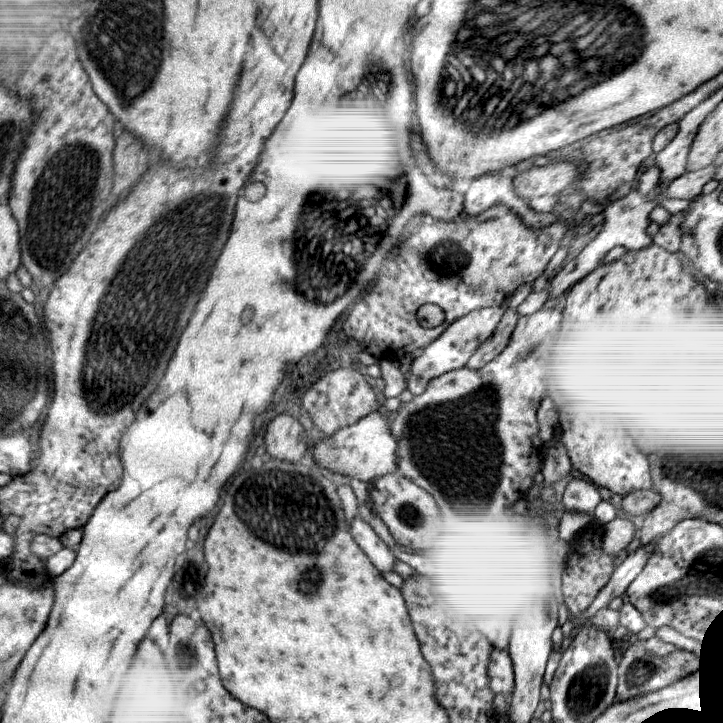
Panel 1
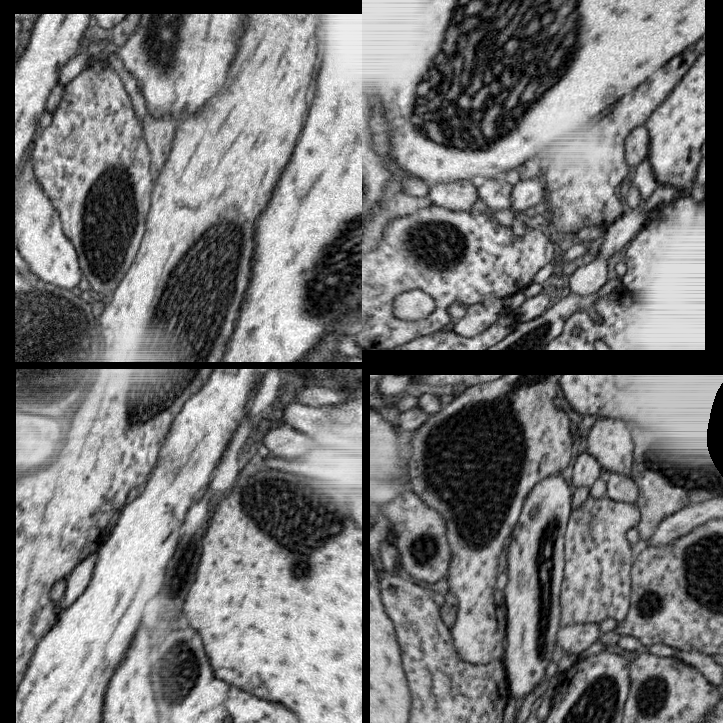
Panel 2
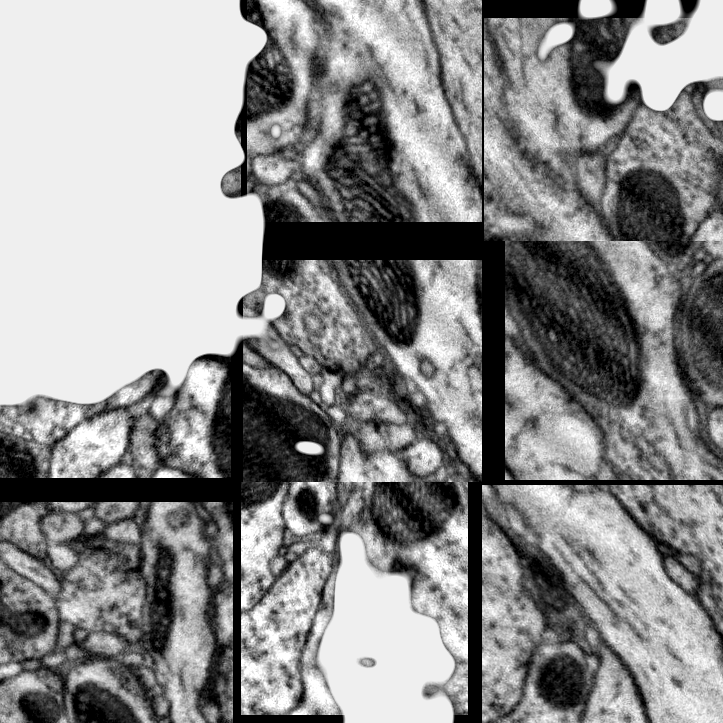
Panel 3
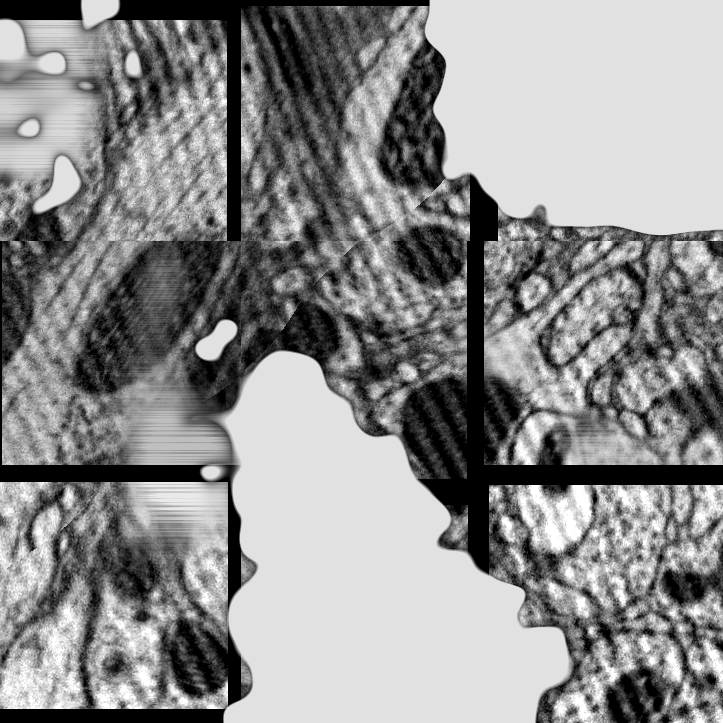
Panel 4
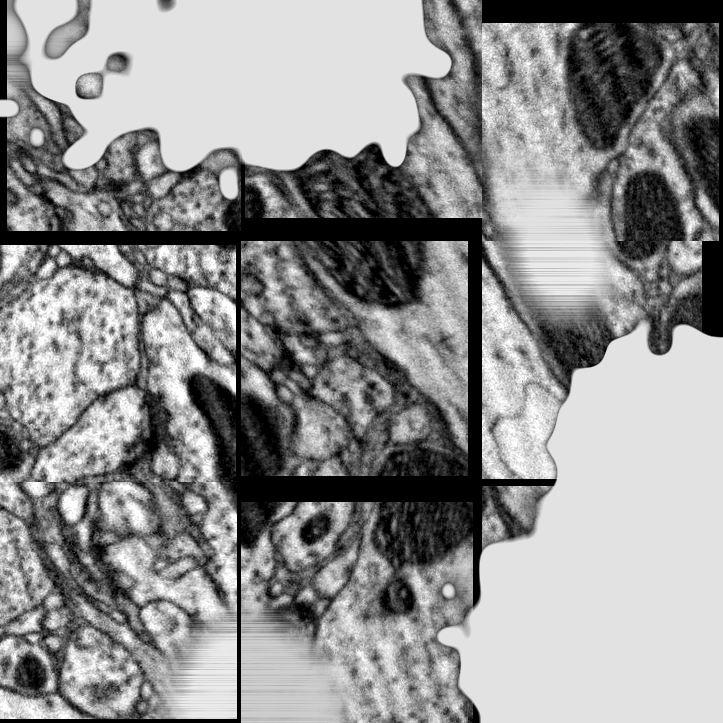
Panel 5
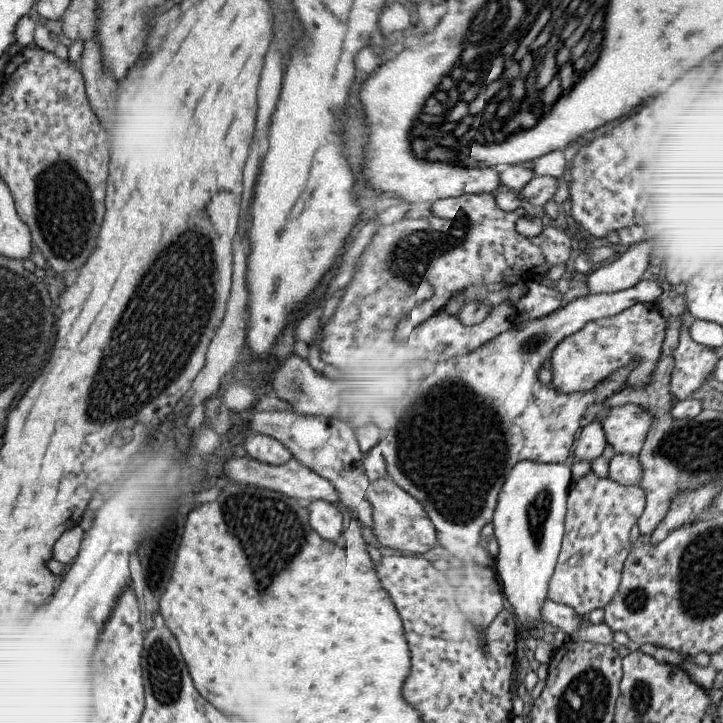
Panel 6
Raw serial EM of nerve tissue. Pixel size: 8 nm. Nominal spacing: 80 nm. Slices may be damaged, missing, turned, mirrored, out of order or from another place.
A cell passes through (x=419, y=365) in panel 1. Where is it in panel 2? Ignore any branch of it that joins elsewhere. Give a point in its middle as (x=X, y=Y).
(x=478, y=317)

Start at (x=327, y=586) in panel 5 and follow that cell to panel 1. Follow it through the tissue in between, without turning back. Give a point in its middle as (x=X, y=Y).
(x=370, y=543)

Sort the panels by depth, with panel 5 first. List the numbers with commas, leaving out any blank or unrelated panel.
5, 1, 3, 2, 6, 4

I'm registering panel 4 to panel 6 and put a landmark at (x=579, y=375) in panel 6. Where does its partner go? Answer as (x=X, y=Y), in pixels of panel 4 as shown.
(x=582, y=338)

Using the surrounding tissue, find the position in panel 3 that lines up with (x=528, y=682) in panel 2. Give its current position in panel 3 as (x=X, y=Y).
(x=181, y=671)

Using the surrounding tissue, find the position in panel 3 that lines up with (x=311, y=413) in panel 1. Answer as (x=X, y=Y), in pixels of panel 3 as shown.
(x=394, y=434)

